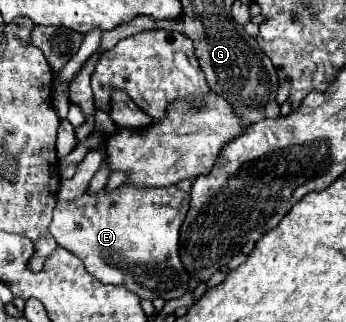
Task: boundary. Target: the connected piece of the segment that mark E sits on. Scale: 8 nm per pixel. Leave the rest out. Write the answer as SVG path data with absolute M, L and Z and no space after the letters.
M121 185L109 195L105 195L105 191L99 191L97 195L85 193L83 197L73 201L57 199L49 231L59 247L75 253L85 263L85 269L101 283L125 285L129 291L149 301L153 301L155 297L161 297L165 301L179 299L189 291L189 275L179 259L179 229L189 211L189 201L191 195L175 185L165 189L137 189L131 185Z

